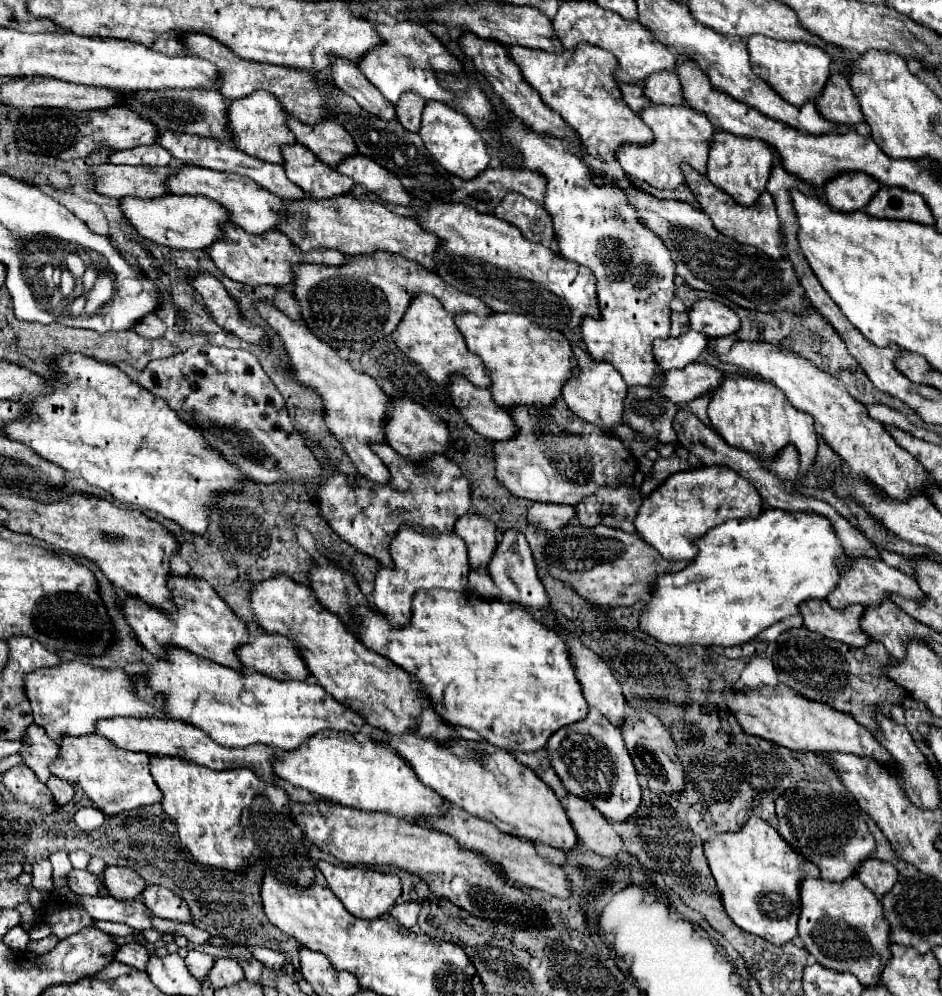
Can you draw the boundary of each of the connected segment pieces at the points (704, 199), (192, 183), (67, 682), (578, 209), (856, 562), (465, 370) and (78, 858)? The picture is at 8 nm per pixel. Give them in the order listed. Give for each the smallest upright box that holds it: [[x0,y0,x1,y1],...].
[[682,164,780,258],[166,166,284,234],[24,660,168,742],[436,70,676,388],[826,558,924,608],[392,294,488,388],[68,850,92,870]]

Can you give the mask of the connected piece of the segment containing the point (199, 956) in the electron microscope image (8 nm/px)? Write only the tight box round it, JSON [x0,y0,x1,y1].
[186,950,216,980]

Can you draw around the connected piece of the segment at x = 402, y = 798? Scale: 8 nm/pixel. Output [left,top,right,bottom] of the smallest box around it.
[272,732,444,822]

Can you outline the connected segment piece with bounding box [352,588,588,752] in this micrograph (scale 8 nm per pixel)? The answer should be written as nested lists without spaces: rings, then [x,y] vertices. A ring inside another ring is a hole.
[[[438,588],[426,592],[418,590],[416,596],[412,596],[412,620],[404,628],[394,628],[384,614],[370,606],[354,608],[352,618],[358,626],[358,640],[414,676],[420,684],[420,694],[430,700],[442,720],[472,728],[480,738],[498,748],[508,752],[542,750],[556,728],[584,720],[588,714],[580,682],[568,660],[568,648],[564,648],[564,642],[556,632],[548,632],[544,624],[540,624],[530,612],[524,612],[518,604],[482,600],[474,596],[474,592]]]

